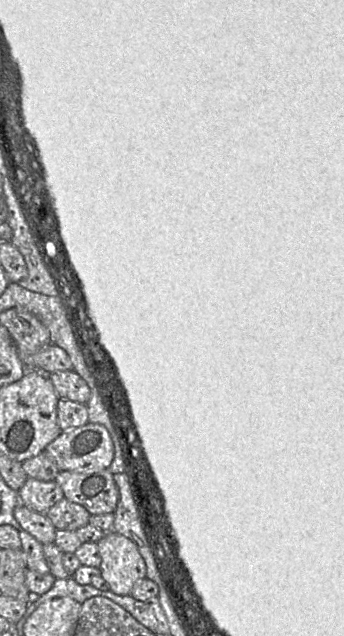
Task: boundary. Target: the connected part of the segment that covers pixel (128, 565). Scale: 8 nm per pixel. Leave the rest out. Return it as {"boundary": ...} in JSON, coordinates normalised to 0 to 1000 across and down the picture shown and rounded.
{"boundary":[[[314,836],[282,852],[294,876],[291,906],[317,918],[317,928],[346,937],[378,936],[392,918],[424,909],[427,892],[398,858],[337,836]]]}

